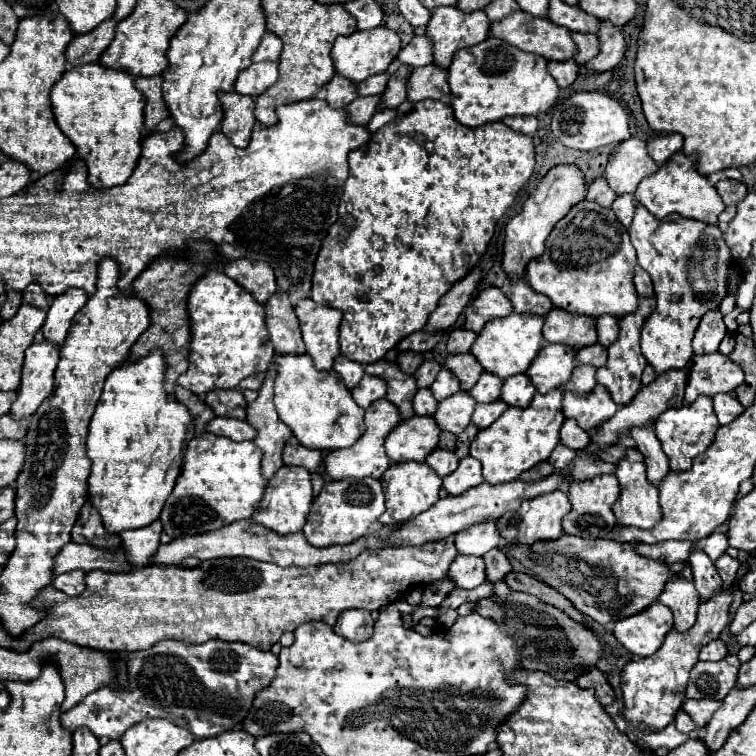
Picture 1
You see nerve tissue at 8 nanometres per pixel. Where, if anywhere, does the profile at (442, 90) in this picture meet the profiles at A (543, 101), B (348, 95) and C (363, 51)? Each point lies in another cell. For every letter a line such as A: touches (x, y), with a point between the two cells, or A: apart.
A: touches (448, 84)
B: apart
C: apart

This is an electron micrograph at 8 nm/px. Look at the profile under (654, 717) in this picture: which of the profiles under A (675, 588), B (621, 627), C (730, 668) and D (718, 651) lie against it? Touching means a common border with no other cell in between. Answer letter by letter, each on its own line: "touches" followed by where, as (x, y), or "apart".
A: touches (692, 625)
B: touches (659, 646)
C: touches (688, 679)
D: touches (704, 645)

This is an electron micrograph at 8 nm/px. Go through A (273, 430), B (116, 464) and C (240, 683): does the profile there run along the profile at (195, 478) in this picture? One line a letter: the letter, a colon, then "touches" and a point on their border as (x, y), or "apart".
A: touches (257, 447)
B: touches (172, 489)
C: apart

